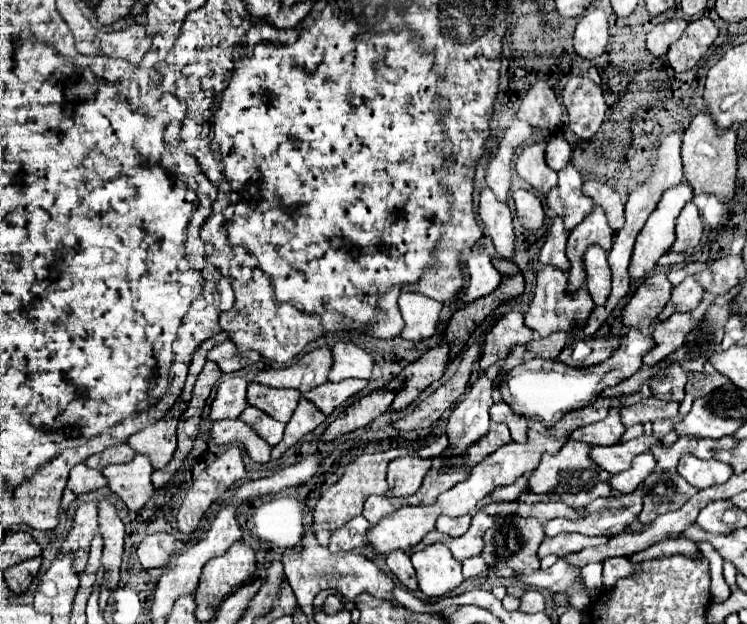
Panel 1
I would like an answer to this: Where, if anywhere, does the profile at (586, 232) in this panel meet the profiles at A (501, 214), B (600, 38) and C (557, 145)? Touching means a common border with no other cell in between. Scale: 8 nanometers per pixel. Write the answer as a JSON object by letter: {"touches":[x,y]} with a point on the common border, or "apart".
{"A":"apart","B":"apart","C":"apart"}

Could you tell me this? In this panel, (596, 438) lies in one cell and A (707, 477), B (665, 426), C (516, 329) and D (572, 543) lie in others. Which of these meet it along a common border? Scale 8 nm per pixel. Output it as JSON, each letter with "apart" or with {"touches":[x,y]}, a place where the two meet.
{"A":"apart","B":"apart","C":"apart","D":"apart"}

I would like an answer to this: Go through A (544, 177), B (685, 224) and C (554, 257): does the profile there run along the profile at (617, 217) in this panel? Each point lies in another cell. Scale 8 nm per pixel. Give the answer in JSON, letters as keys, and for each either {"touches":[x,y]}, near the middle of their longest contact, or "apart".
{"A":"apart","B":"apart","C":"apart"}

